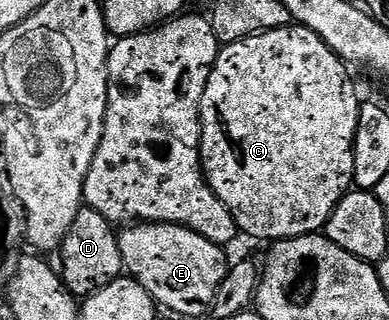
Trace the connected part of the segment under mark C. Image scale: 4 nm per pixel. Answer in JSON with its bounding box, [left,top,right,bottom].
[200,24,362,240]

